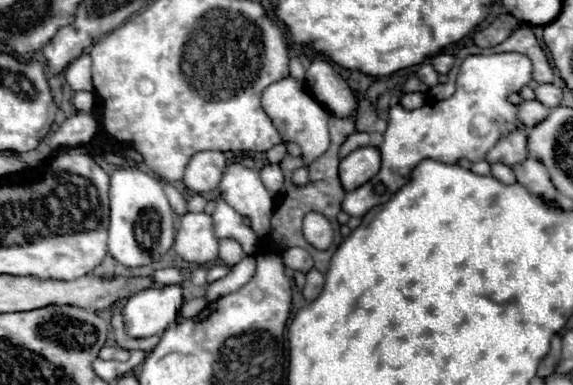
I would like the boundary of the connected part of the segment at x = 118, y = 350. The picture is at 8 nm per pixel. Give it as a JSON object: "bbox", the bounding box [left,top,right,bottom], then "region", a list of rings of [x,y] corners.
{"bbox":[100,347,130,361],"region":[[[104,347],[100,351],[100,357],[102,359],[114,359],[114,361],[128,361],[130,357],[130,351],[122,349],[122,347]]]}

